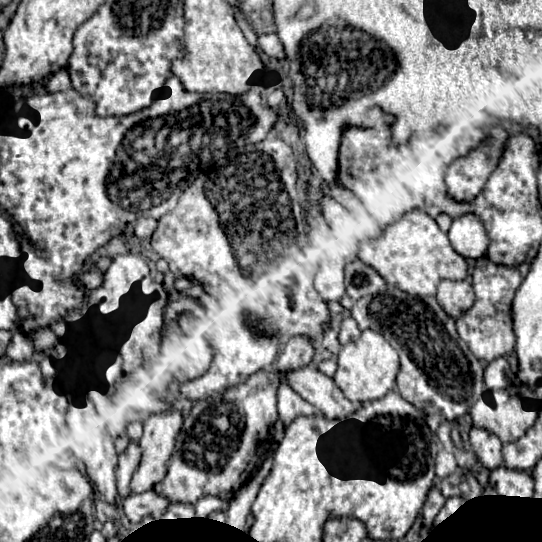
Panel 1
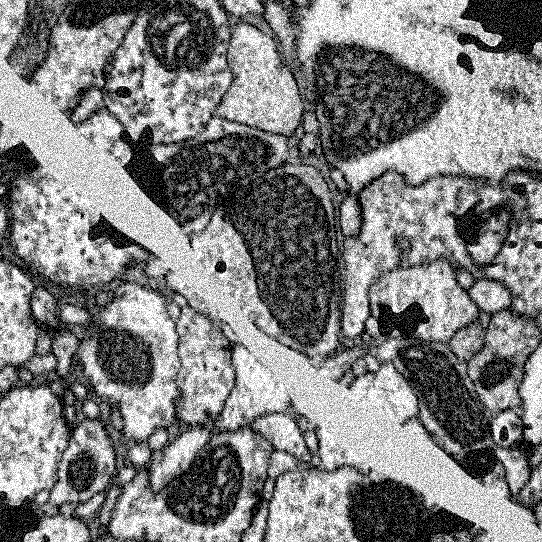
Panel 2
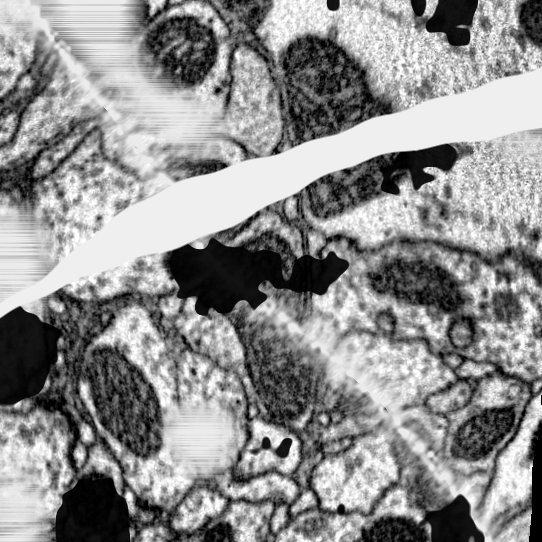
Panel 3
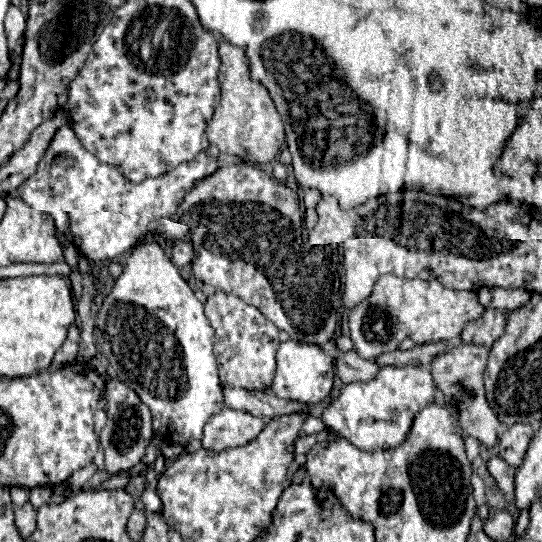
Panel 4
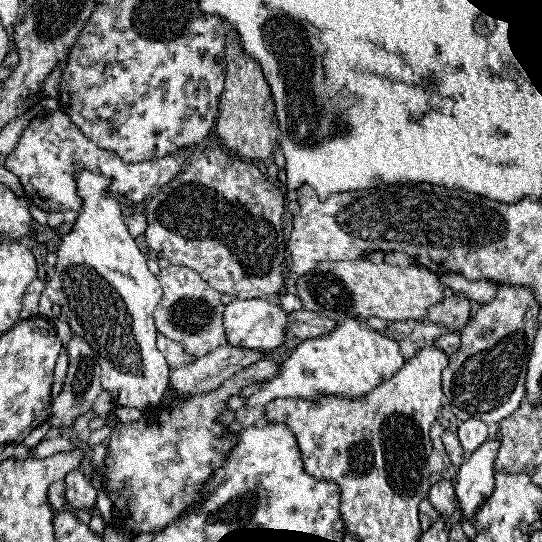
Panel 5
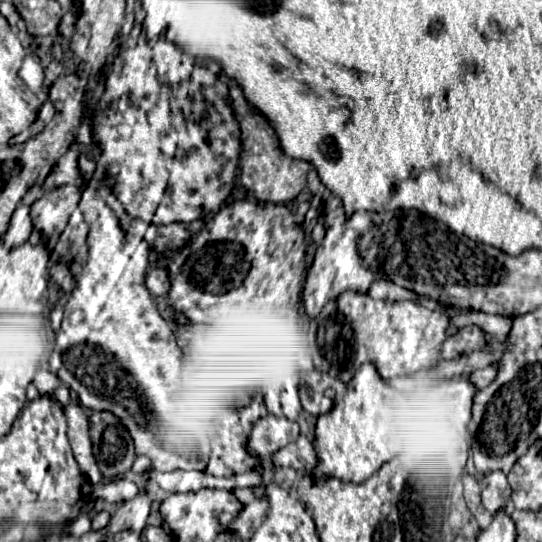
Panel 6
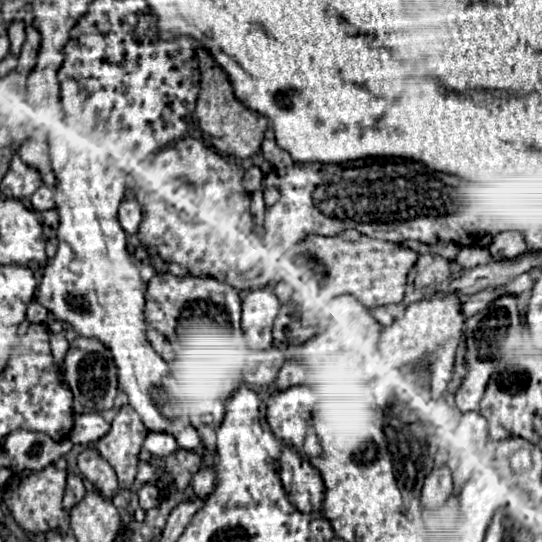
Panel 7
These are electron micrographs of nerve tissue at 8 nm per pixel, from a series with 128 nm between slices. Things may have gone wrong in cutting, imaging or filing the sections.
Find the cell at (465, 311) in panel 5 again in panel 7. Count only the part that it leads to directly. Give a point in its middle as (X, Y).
(431, 270)

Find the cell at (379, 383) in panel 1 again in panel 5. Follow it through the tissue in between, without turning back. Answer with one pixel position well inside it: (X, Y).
(344, 366)

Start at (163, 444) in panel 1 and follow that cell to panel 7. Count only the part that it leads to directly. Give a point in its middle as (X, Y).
(261, 368)

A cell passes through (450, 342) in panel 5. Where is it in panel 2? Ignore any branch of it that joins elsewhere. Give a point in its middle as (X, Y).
(450, 411)

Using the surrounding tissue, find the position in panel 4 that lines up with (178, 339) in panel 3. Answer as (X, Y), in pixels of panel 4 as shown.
(196, 285)

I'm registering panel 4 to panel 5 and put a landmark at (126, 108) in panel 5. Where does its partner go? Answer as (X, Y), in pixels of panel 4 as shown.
(132, 131)

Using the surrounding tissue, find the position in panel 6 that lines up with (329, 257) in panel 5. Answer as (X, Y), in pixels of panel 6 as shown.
(345, 296)

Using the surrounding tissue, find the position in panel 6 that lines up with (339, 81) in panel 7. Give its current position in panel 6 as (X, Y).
(380, 134)

